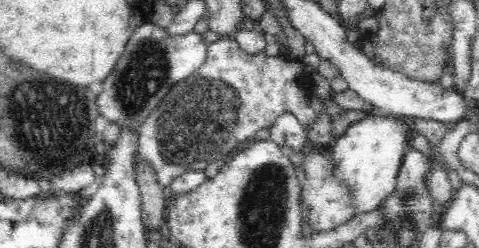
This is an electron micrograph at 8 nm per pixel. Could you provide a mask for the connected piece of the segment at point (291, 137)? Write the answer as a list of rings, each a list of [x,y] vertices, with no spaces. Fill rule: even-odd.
[[[284,112],[270,128],[269,140],[276,142],[281,150],[286,147],[286,151],[292,149],[300,152],[307,144],[307,129],[292,114]]]

